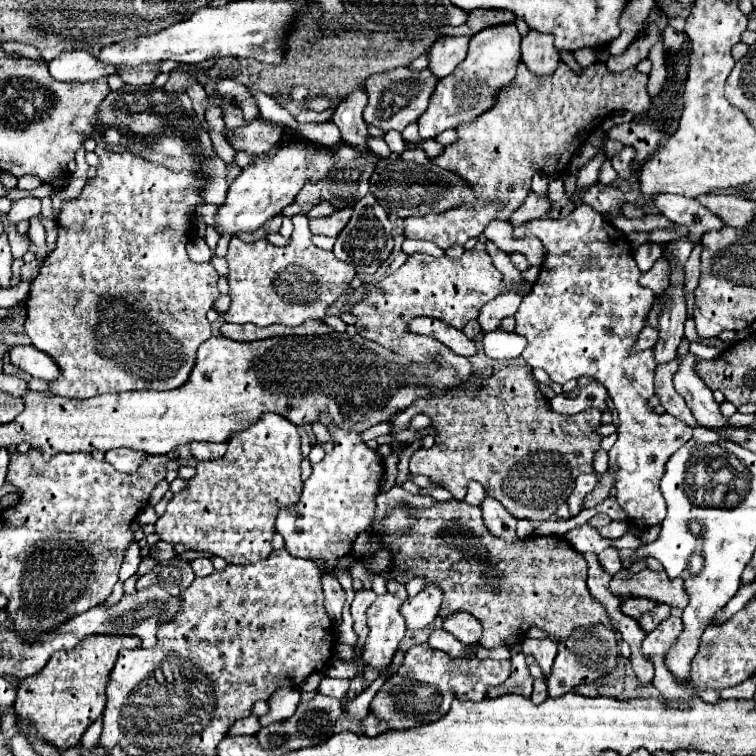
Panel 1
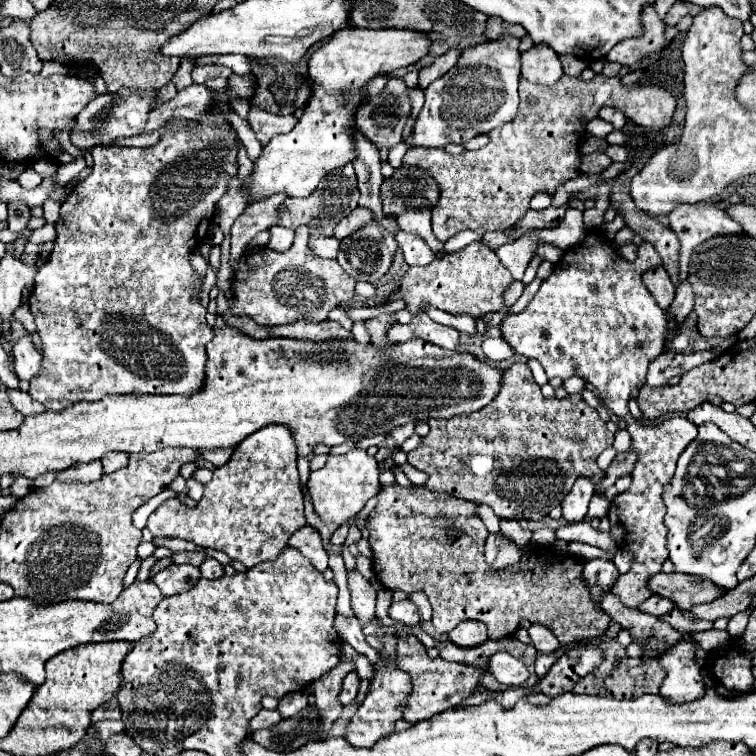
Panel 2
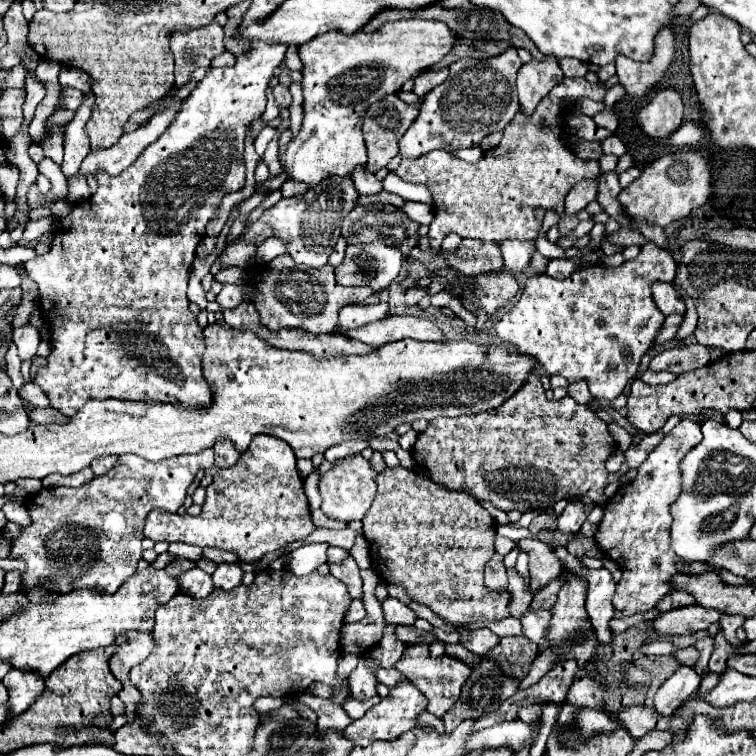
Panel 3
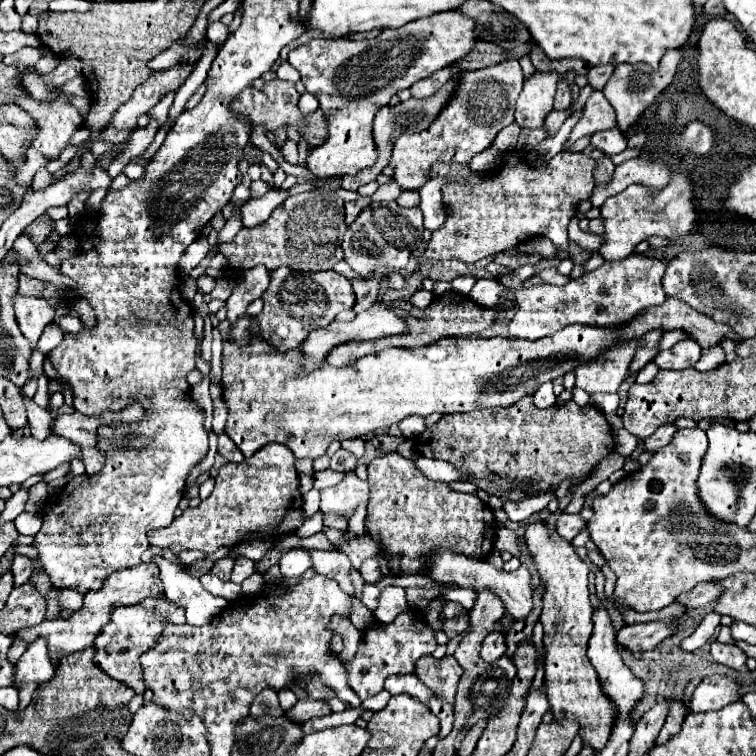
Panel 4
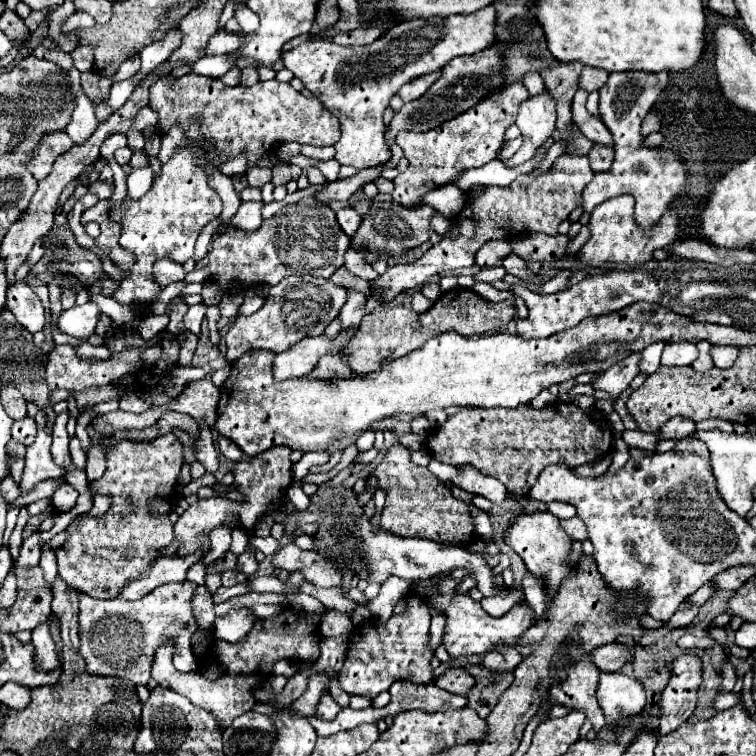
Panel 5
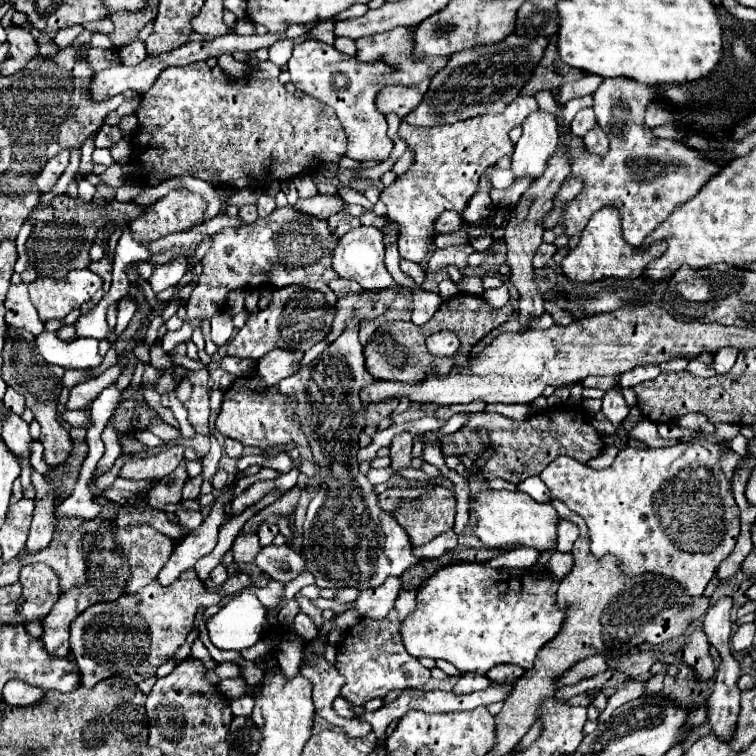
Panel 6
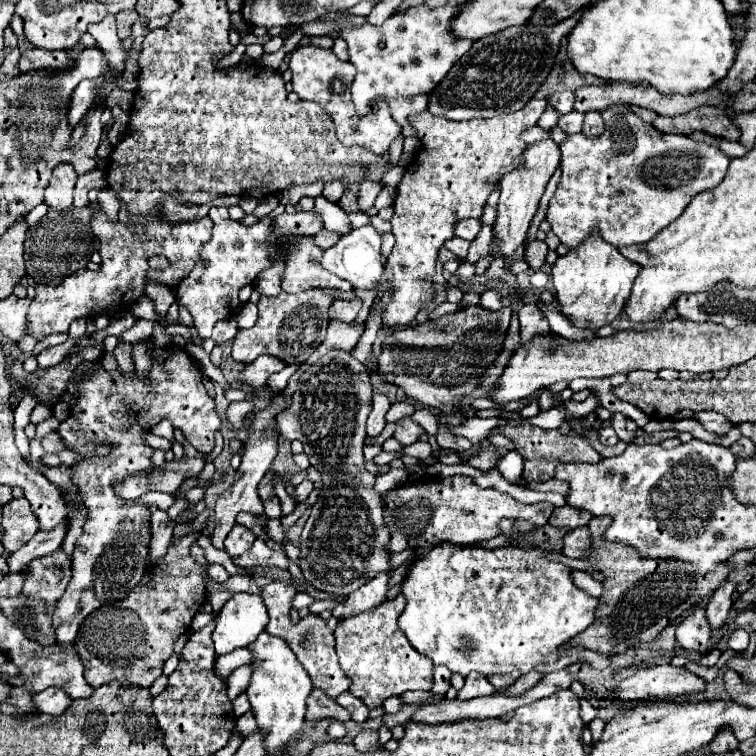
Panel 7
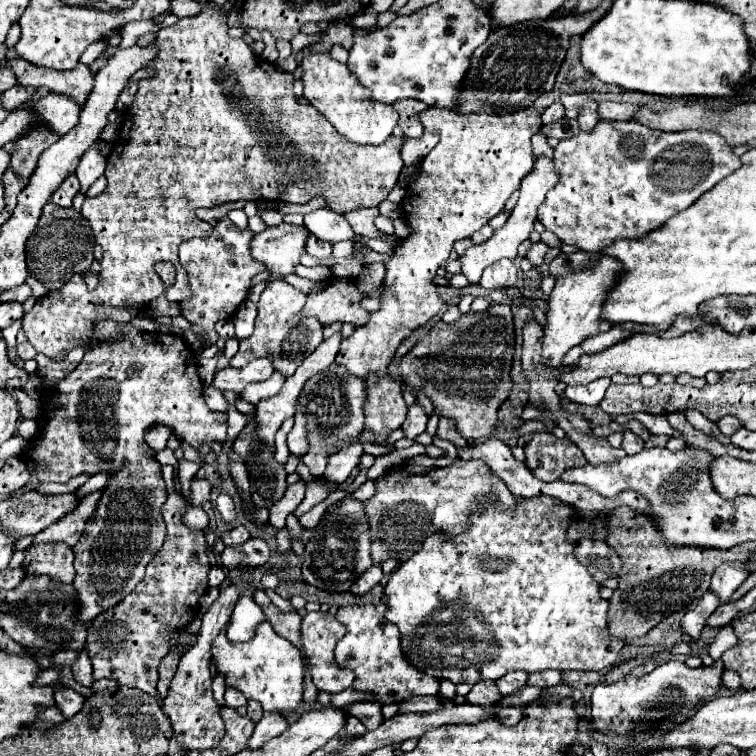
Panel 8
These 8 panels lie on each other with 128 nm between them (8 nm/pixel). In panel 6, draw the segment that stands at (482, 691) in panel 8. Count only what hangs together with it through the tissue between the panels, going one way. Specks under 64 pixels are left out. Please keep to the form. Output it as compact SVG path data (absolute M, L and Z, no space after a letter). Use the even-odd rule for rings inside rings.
M462 674L454 686L454 692L456 694L470 694L470 692L476 692L476 690L484 690L488 688L488 678L482 676L482 674Z

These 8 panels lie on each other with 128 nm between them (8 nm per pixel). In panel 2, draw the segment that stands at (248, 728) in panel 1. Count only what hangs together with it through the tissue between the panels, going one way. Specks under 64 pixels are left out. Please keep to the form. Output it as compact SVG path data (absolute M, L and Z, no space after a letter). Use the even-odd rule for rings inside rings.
M260 710L260 712L250 720L248 728L250 728L250 732L260 730L260 728L272 728L272 726L278 724L280 720L282 720L280 712L276 712L276 710Z

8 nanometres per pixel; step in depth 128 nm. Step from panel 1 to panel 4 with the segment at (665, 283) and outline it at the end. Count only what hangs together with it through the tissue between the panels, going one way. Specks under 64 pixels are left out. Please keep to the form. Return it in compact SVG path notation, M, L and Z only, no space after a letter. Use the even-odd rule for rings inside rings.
M666 296L664 304L648 308L624 328L608 332L602 328L592 326L568 326L552 336L528 342L516 338L442 338L434 344L420 346L420 348L388 348L374 356L364 356L354 364L334 368L330 364L322 364L312 372L300 372L300 350L294 348L292 352L276 352L272 344L260 338L250 338L248 344L236 344L234 340L224 340L222 350L222 396L228 406L228 422L226 434L234 440L238 450L248 458L258 448L270 442L278 442L288 446L296 458L310 458L316 460L318 456L326 454L326 448L334 440L348 440L348 438L362 438L376 430L390 428L404 420L406 416L418 414L428 416L434 412L440 414L464 414L474 412L478 408L492 408L492 406L510 406L516 404L522 396L534 394L544 382L564 376L574 366L596 358L602 350L616 344L618 340L628 340L632 336L644 336L654 328L674 330L684 328L690 338L694 338L704 350L712 348L720 342L720 338L730 336L736 338L732 328L726 324L716 324L708 316L700 314L698 310L690 308L686 302Z

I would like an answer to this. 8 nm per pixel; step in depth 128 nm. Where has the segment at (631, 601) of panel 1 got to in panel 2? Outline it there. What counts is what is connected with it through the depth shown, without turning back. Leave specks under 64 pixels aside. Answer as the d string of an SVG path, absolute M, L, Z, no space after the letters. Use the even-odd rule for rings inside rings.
M650 596L648 600L644 600L644 604L638 606L640 612L652 614L652 616L662 616L666 612L670 612L674 608L674 604L670 600L664 600L662 596Z

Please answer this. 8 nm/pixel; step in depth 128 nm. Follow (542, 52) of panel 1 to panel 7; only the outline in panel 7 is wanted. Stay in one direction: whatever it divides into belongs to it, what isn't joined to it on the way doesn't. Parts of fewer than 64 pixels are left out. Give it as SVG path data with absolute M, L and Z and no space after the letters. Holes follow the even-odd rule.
M544 138L536 144L528 144L522 152L522 164L500 180L502 194L500 194L500 202L498 202L498 218L494 224L494 234L502 240L498 250L504 256L512 256L514 250L524 242L530 222L538 210L538 202L544 194L544 188L546 188L550 176L554 174L554 170L558 168L558 164L560 164L558 144L552 138Z

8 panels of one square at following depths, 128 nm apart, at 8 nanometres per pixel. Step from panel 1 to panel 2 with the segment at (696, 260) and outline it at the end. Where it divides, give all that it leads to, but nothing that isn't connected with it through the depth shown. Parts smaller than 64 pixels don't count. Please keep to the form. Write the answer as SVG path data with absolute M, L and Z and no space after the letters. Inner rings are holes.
M686 278L684 284L680 284L676 288L676 298L674 298L670 310L676 316L676 320L682 322L692 312L692 308L694 308L694 292L692 292L692 286L690 286L690 282Z

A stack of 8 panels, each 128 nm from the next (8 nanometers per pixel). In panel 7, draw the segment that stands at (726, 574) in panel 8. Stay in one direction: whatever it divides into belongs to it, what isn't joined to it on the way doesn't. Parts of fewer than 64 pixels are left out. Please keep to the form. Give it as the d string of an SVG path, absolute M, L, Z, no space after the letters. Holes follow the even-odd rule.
M724 580L722 586L714 592L714 596L710 598L710 602L706 606L706 616L708 616L710 628L714 632L718 632L726 624L726 618L732 610L732 592L734 590L736 590L736 584Z

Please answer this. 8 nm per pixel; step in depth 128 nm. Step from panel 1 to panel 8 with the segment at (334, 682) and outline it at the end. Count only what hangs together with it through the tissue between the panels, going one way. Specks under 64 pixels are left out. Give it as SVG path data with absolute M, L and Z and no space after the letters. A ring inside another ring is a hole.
M386 604L346 606L338 610L336 618L346 626L346 636L336 646L336 662L340 668L348 668L356 674L356 680L352 682L356 692L368 692L374 702L382 706L396 704L418 694L436 696L440 682L408 664L400 644L400 630L384 618L386 610Z

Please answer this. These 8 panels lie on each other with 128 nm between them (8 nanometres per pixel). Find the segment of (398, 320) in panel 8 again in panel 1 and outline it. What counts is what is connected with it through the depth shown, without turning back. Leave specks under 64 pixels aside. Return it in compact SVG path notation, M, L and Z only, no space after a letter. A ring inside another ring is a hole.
M500 24L500 28L484 28L470 40L468 56L460 62L452 74L442 78L432 94L426 112L418 118L420 136L434 138L436 134L470 122L494 104L494 96L502 86L508 86L516 74L520 62L520 34L514 24Z

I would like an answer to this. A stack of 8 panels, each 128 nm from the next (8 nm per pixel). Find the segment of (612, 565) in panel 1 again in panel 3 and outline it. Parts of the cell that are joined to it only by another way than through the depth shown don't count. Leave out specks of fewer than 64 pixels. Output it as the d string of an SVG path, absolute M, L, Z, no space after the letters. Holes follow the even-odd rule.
M558 546L556 554L564 562L564 566L568 566L570 572L584 576L584 580L588 584L586 612L588 612L588 618L590 618L590 622L596 630L598 642L602 642L602 644L612 642L612 634L610 634L610 628L608 628L608 620L614 614L612 596L616 592L616 582L614 582L612 574L606 568L594 570L594 568L582 566L564 546Z

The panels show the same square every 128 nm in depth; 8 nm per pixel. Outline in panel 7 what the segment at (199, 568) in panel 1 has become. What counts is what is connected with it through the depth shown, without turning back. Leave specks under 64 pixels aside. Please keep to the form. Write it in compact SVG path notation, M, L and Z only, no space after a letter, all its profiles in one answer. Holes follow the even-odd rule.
M236 524L236 526L230 530L228 538L226 538L226 552L228 552L232 558L236 558L236 556L240 556L242 552L248 552L248 548L252 548L252 542L254 542L254 540L256 540L256 536L254 536L252 530Z

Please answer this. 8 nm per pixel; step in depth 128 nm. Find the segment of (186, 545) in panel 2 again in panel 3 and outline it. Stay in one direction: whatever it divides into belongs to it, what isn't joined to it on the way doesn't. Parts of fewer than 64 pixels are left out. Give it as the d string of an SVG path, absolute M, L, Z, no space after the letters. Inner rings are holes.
M205 547L203 549L203 555L206 559L211 560L215 563L236 563L239 562L238 556L233 552L228 552L218 548Z

